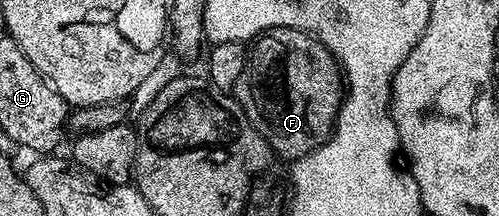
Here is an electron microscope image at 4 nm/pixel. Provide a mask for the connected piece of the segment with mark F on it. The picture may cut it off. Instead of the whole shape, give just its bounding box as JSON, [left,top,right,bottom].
[232,28,344,162]

